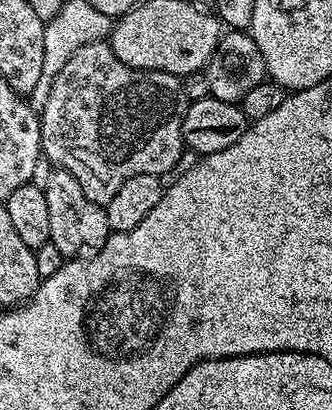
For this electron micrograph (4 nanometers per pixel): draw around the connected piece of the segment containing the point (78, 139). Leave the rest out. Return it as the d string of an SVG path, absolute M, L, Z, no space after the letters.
M105 40L83 44L55 76L46 107L39 113L41 153L53 161L54 167L71 172L79 180L87 200L105 207L131 176L165 176L168 170L176 171L181 152L186 149L183 140L186 105L185 83L178 75L131 68L115 56Z

